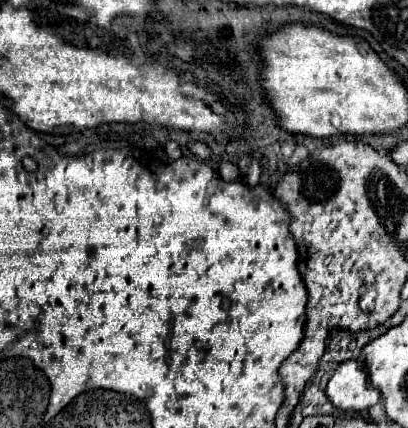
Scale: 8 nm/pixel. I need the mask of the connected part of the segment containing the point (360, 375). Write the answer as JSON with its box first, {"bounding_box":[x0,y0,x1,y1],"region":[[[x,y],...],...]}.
{"bounding_box":[327,360,379,412],"region":[[[359,360],[343,362],[327,384],[329,402],[343,412],[363,412],[379,402],[379,390],[367,380],[365,366]]]}

